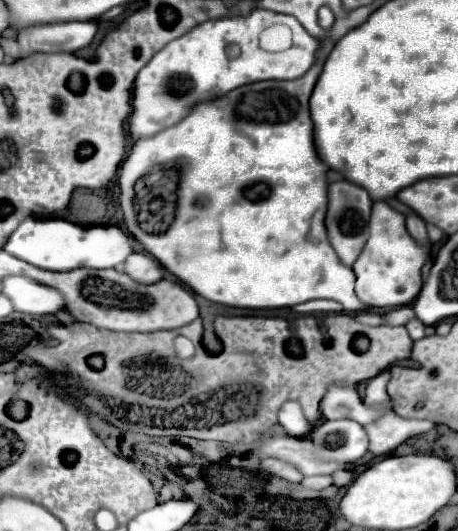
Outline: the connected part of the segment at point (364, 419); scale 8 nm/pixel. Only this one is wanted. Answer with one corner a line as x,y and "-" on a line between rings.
333,383
319,403
323,419
353,419
361,425
371,421
371,413
365,411
365,405
357,393
355,385

